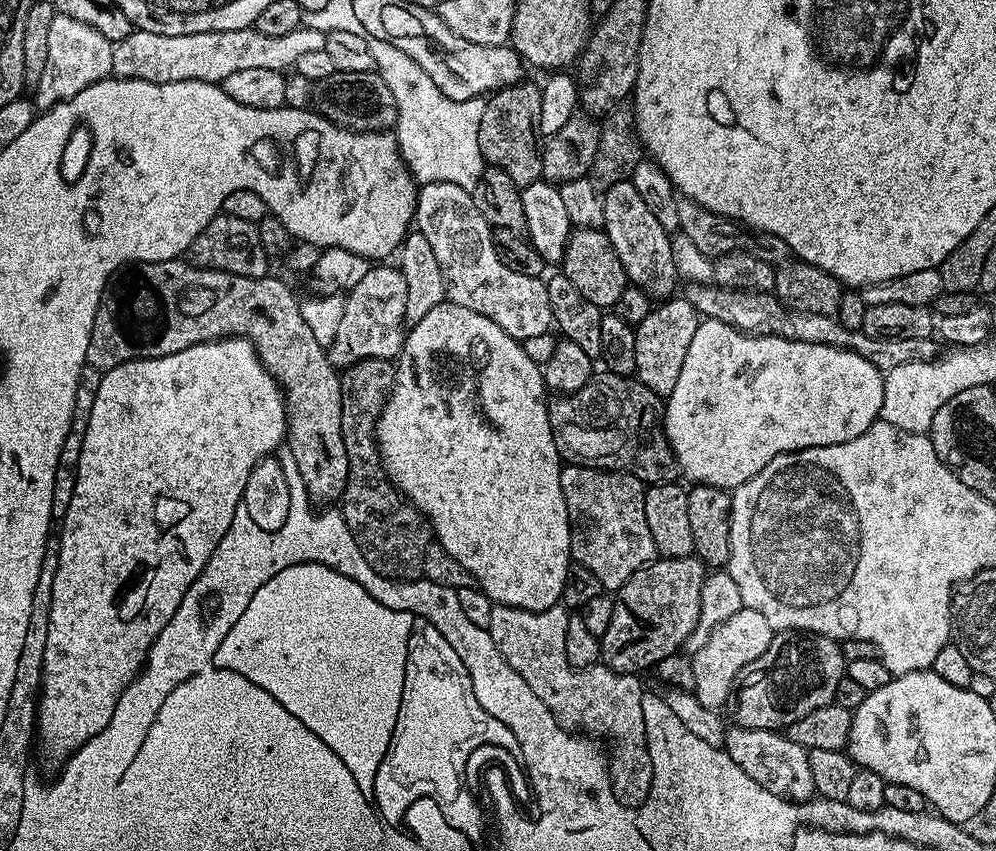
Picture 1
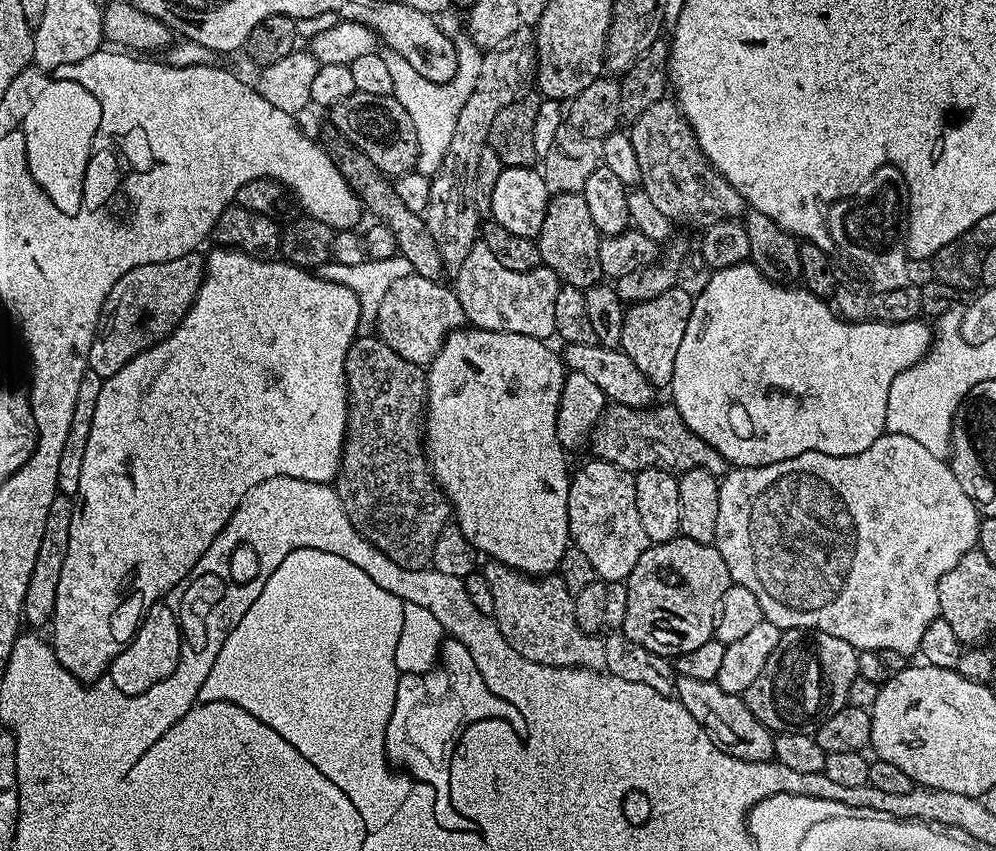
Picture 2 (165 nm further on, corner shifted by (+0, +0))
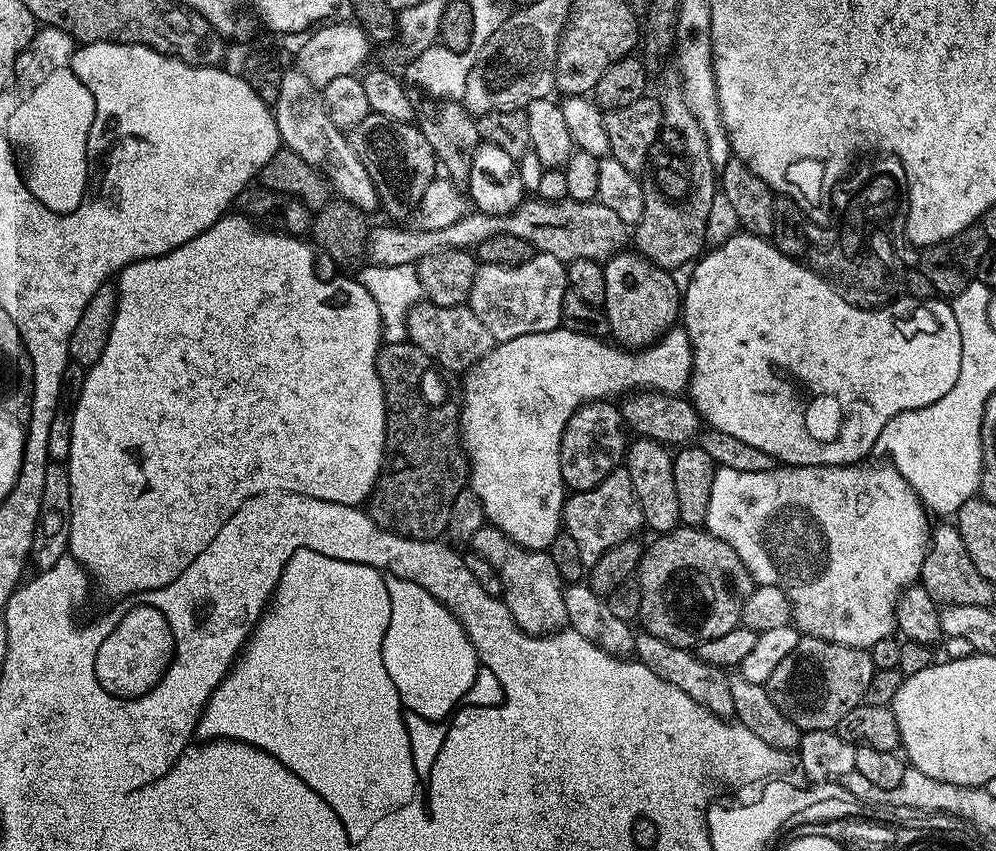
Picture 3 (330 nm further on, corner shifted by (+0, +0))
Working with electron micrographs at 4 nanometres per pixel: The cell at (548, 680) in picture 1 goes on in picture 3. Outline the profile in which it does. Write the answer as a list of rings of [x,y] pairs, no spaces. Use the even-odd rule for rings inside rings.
[[[483,526],[472,535],[470,548],[475,555],[486,558],[500,576],[500,590],[504,604],[514,622],[528,636],[546,636],[561,631],[568,623],[565,585],[558,574],[558,566],[548,557],[547,551],[529,552],[516,544],[502,530]]]

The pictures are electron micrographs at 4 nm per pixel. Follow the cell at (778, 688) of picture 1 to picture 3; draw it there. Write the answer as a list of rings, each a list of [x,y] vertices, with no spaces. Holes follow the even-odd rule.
[[[801,635],[798,646],[782,658],[767,682],[768,697],[794,726],[804,732],[832,730],[850,710],[863,703],[874,669],[871,651]]]

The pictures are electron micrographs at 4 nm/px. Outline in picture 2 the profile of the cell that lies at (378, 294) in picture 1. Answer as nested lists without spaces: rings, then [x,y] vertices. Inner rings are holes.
[[[412,272],[406,278],[391,283],[390,290],[378,307],[375,335],[380,337],[394,354],[402,354],[406,362],[421,366],[431,364],[438,350],[444,345],[444,337],[449,332],[465,327],[462,302],[458,302],[455,291],[440,280],[422,278]]]

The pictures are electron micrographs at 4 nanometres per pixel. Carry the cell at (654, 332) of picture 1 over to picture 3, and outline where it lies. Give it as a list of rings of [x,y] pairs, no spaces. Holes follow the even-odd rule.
[[[621,250],[604,264],[606,274],[606,294],[602,305],[610,322],[610,336],[617,345],[628,350],[647,348],[656,343],[681,319],[682,290],[675,284],[673,273],[667,268],[659,268],[635,250]]]

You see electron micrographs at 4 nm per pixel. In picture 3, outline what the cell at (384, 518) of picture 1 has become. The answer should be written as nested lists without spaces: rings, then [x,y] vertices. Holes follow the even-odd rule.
[[[405,342],[400,344],[384,344],[376,354],[376,369],[378,378],[382,382],[384,391],[384,409],[386,410],[386,426],[384,427],[384,463],[380,470],[380,476],[372,493],[366,501],[366,511],[379,526],[396,536],[405,536],[407,540],[440,540],[445,535],[447,524],[450,522],[450,510],[458,494],[466,488],[470,480],[468,471],[468,457],[464,454],[464,446],[460,439],[460,406],[462,403],[462,388],[458,383],[457,373],[449,372],[448,369],[439,366],[434,367],[434,362],[425,354],[417,344]],[[432,376],[432,389],[424,388],[424,380]]]

